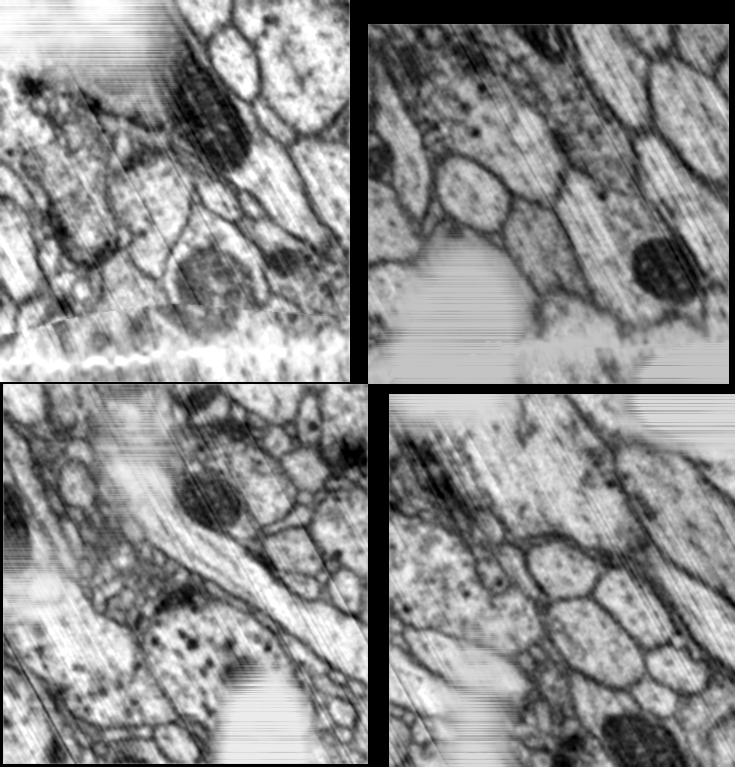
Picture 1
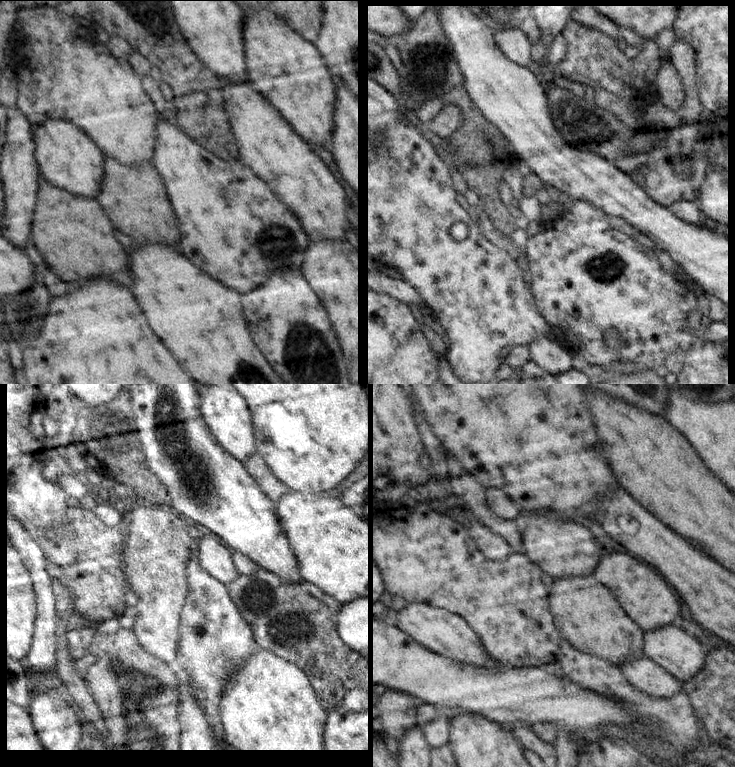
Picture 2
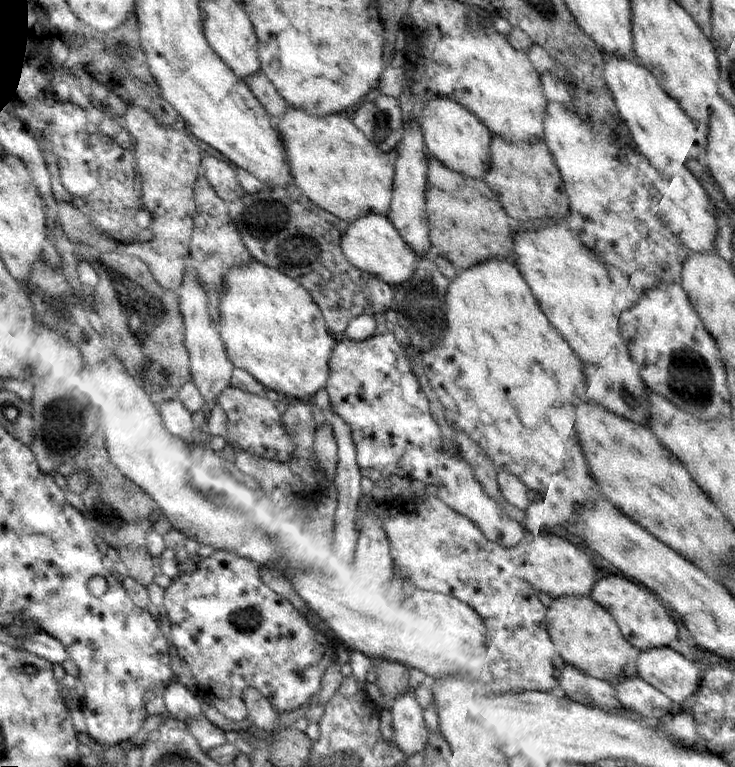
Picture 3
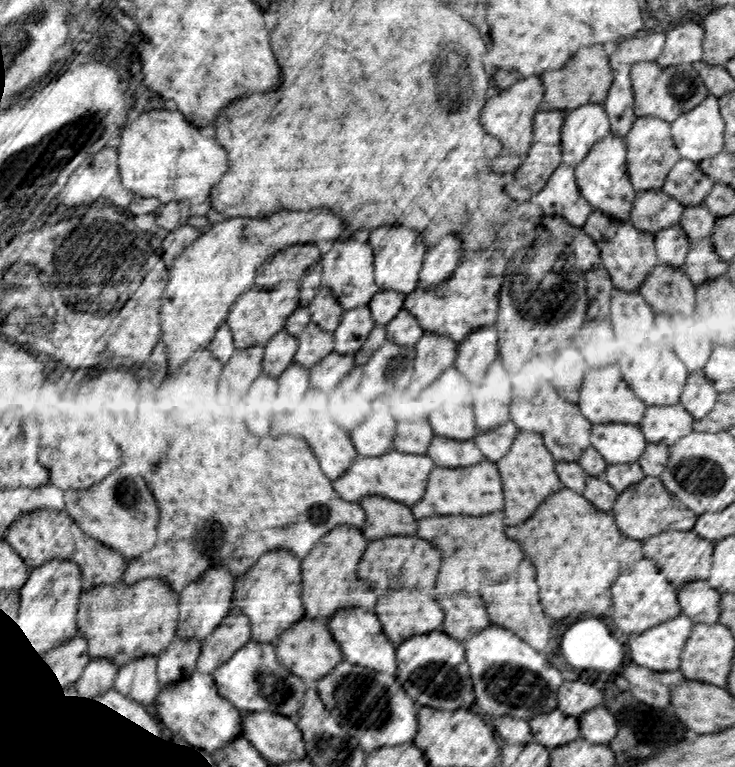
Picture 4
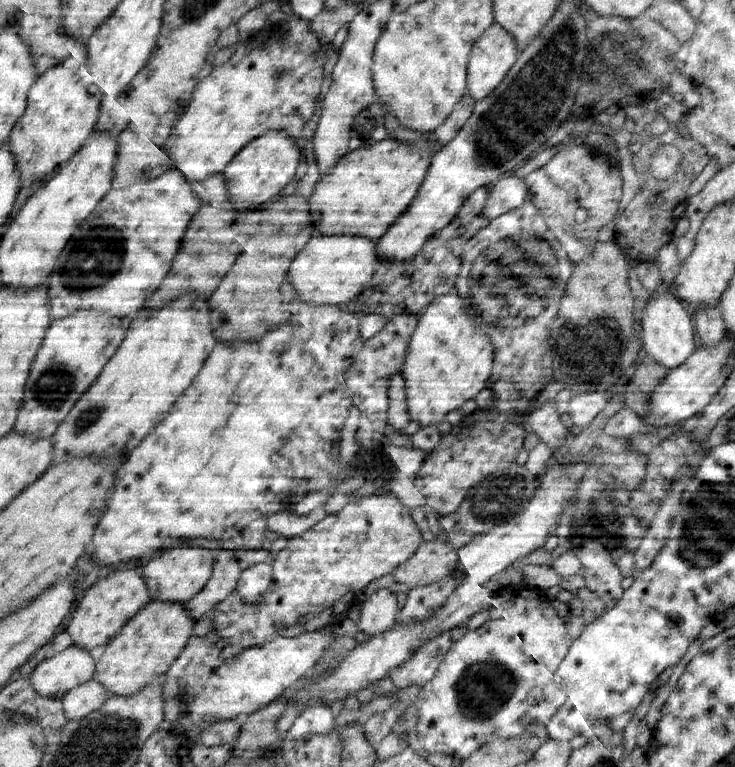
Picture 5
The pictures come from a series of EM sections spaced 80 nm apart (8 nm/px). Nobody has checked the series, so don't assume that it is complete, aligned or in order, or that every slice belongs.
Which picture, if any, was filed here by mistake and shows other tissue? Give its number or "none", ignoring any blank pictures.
4

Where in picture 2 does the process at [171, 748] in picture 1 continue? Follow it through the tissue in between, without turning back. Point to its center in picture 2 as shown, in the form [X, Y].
[545, 353]

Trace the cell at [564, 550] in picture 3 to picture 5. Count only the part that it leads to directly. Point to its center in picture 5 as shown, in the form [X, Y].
[175, 577]

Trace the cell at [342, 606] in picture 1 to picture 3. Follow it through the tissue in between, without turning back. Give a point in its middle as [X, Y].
[372, 568]

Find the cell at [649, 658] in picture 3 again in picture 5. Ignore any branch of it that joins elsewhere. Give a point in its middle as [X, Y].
[54, 677]

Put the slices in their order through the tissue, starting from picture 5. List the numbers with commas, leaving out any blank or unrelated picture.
5, 1, 2, 3

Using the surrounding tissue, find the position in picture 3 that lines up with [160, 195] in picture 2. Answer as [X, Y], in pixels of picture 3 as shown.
[555, 184]

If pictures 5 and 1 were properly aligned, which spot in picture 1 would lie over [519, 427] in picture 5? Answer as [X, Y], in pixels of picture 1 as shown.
[189, 434]

